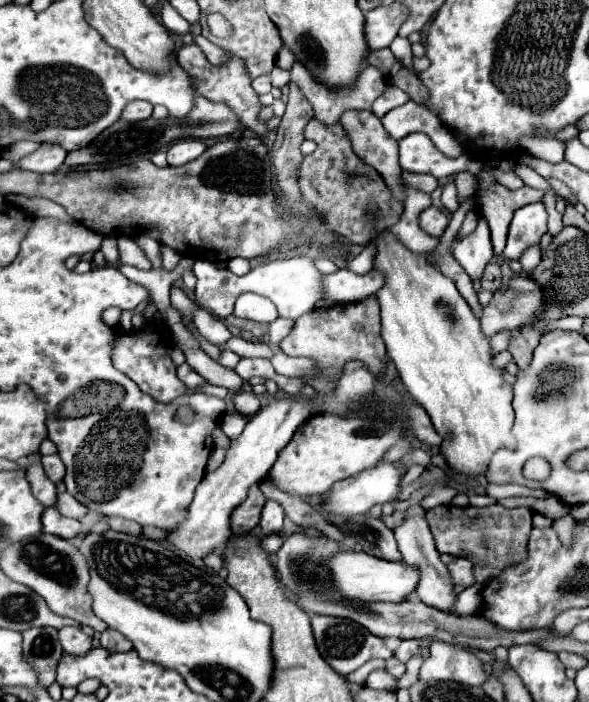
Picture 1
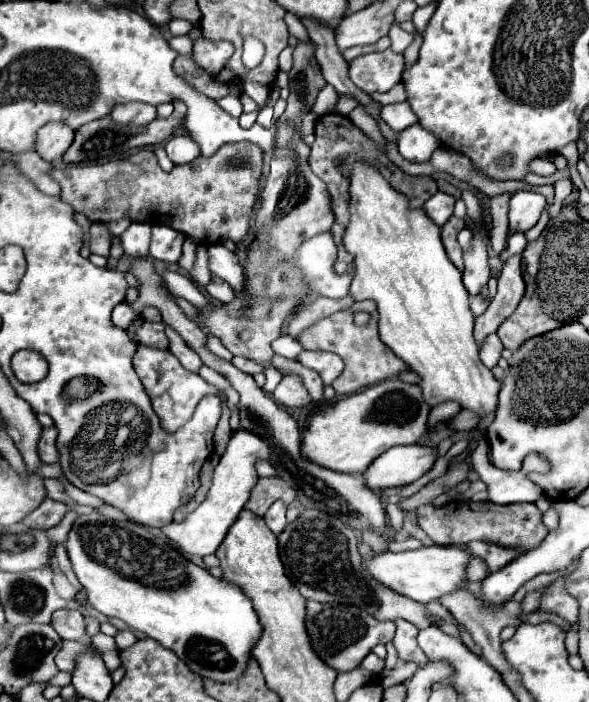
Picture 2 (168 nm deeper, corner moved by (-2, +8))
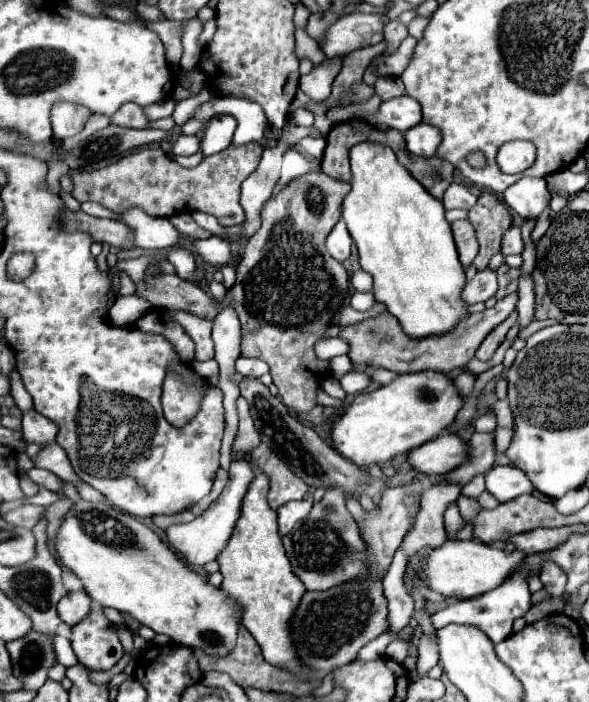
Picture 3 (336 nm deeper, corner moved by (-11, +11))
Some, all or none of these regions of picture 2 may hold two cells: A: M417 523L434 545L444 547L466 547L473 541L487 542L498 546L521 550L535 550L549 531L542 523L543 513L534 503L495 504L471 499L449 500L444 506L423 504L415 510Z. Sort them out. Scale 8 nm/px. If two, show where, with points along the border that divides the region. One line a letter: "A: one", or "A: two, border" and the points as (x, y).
A: one

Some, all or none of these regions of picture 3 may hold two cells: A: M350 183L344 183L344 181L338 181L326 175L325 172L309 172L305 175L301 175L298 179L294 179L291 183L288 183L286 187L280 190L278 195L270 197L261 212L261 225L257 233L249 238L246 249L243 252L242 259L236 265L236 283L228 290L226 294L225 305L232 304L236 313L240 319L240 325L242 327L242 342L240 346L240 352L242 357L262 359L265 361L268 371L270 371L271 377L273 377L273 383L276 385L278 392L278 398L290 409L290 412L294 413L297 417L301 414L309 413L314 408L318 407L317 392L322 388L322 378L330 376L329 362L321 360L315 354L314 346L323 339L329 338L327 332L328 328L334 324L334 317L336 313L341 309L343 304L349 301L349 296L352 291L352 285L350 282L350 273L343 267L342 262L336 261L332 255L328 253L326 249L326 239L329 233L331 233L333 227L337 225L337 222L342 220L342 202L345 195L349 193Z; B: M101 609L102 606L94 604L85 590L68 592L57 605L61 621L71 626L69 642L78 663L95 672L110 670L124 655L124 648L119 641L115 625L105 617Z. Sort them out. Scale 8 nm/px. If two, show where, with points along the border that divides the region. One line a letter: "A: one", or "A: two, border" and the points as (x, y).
A: one
B: two, border (93, 603), (88, 613), (71, 626)

